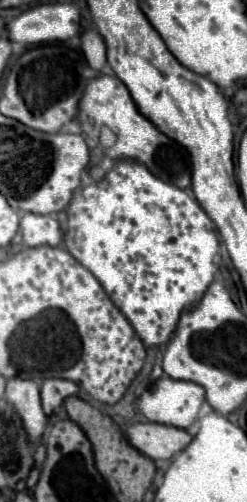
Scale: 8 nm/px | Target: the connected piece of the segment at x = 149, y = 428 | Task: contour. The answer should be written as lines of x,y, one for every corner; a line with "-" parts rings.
134,423
126,431
128,441
150,459
172,459
192,441
192,435
184,429
160,423

